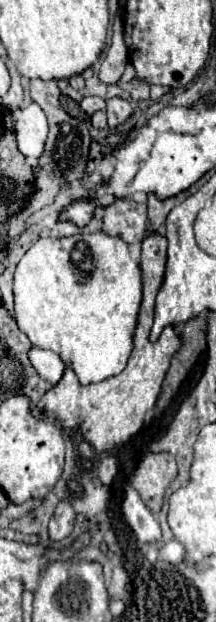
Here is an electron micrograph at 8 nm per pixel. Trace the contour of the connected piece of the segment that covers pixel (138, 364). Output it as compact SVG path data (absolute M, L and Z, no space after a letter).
M155 230L149 236L145 236L145 240L143 240L143 254L141 254L143 302L141 302L141 310L139 310L137 330L133 336L135 348L133 348L127 368L119 376L113 376L105 382L91 384L91 386L81 386L77 382L73 370L65 368L63 378L51 390L47 390L39 402L39 408L53 412L67 430L71 430L75 424L79 424L83 438L95 450L95 458L107 450L119 448L121 444L125 444L131 436L135 436L139 432L139 428L143 426L145 414L155 408L163 378L169 370L169 362L171 362L173 354L181 348L181 336L175 332L173 326L167 326L157 342L149 340L149 332L151 332L151 324L153 324L155 296L163 284L165 262L167 262L167 238Z

